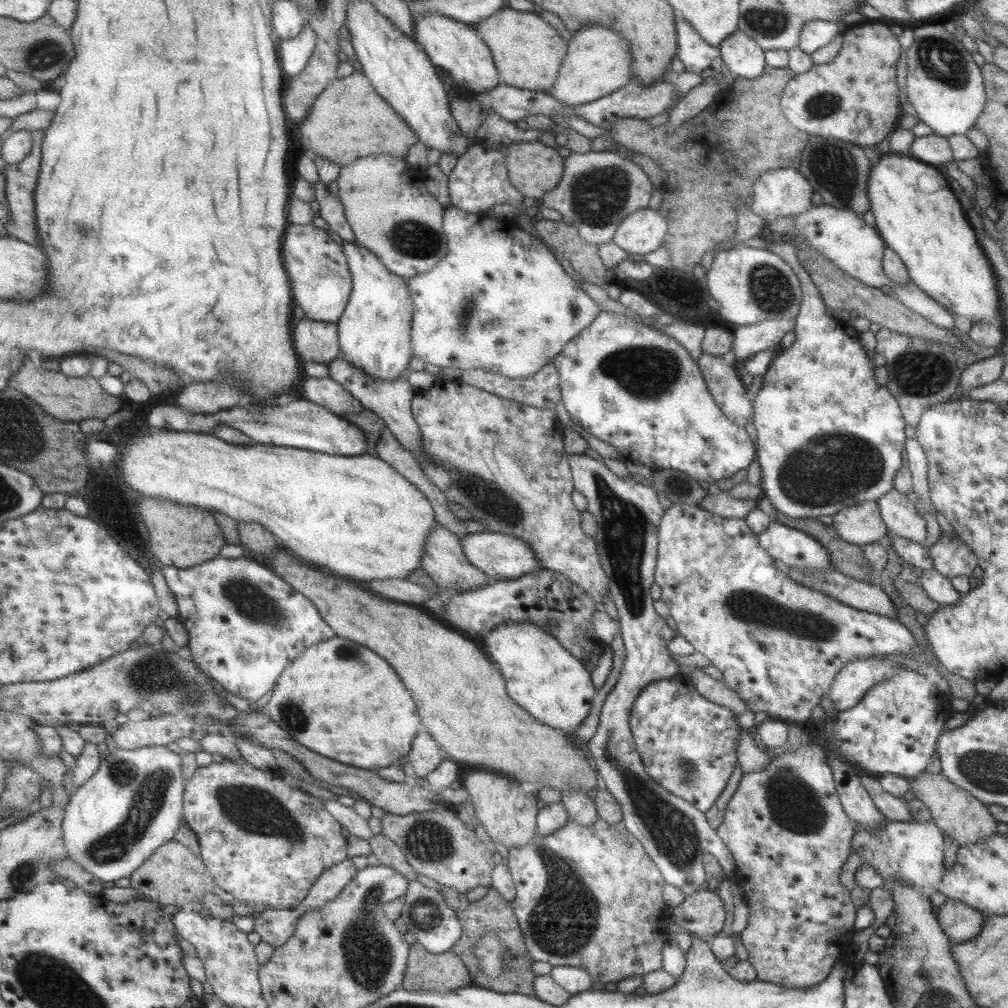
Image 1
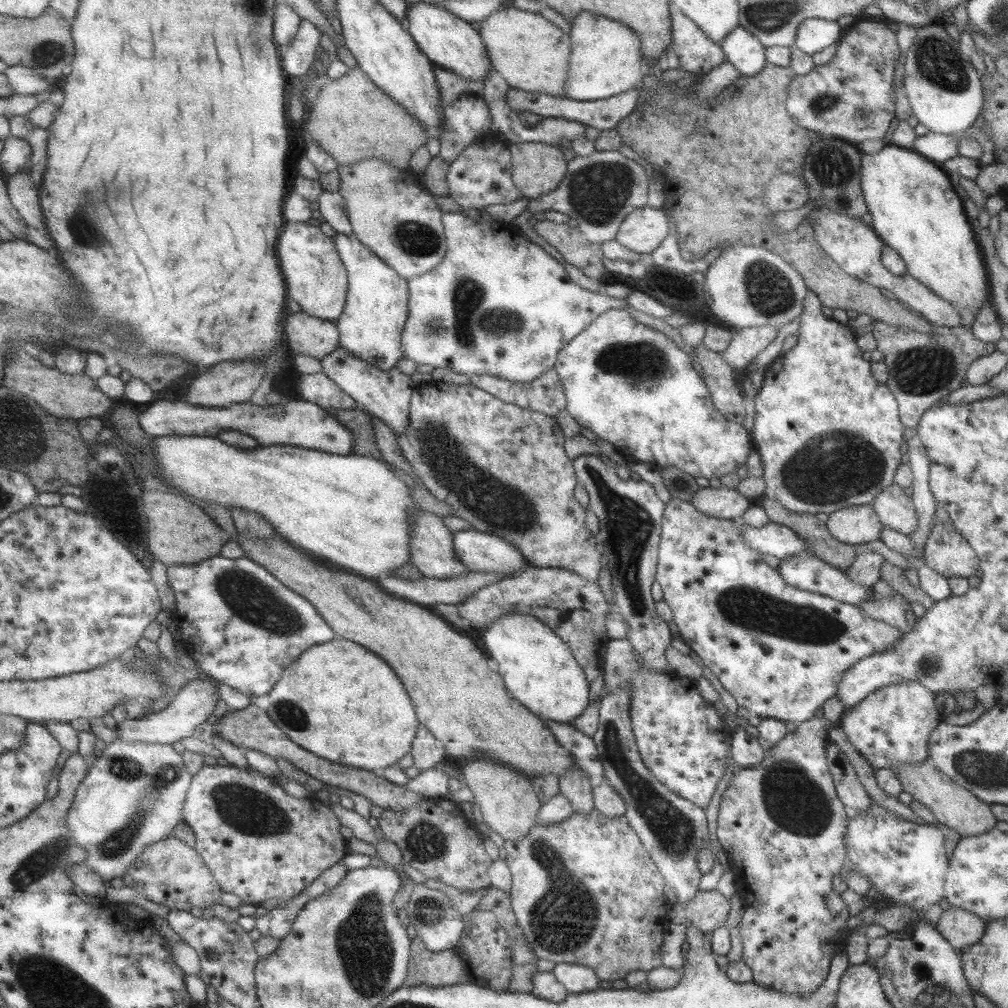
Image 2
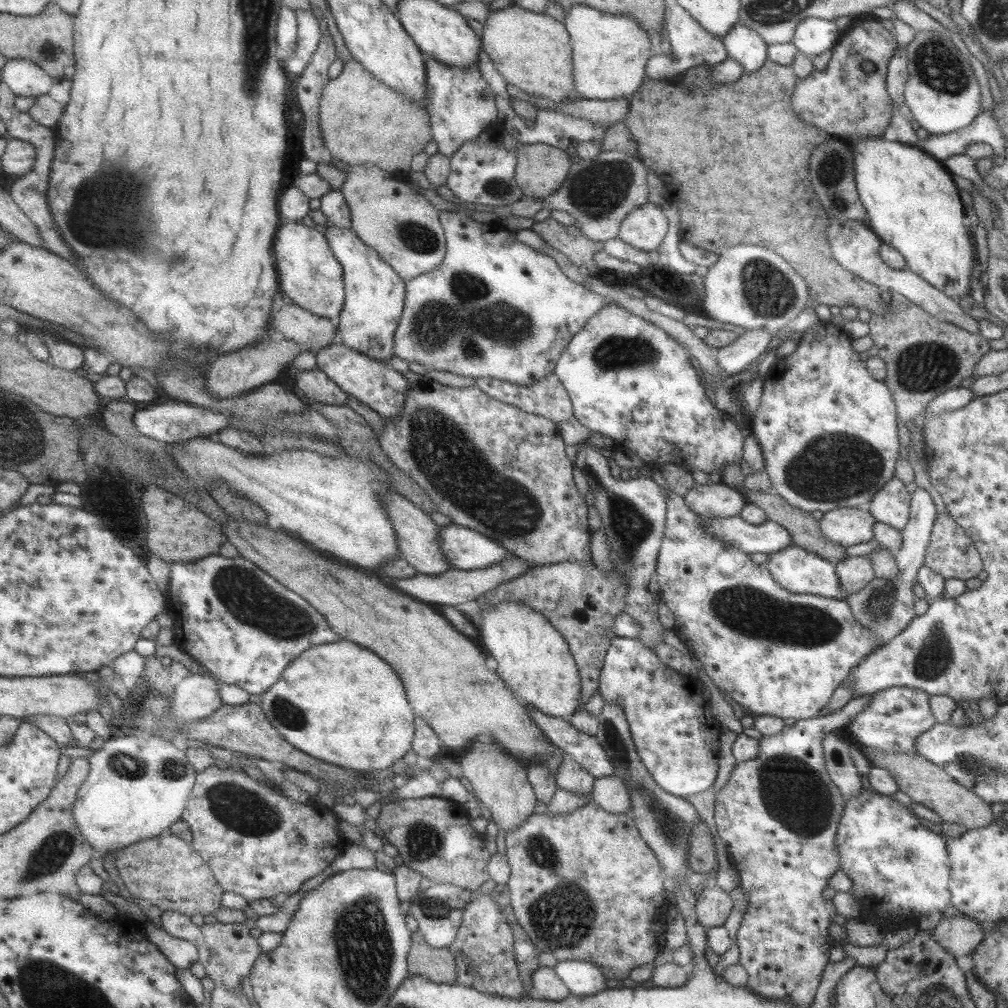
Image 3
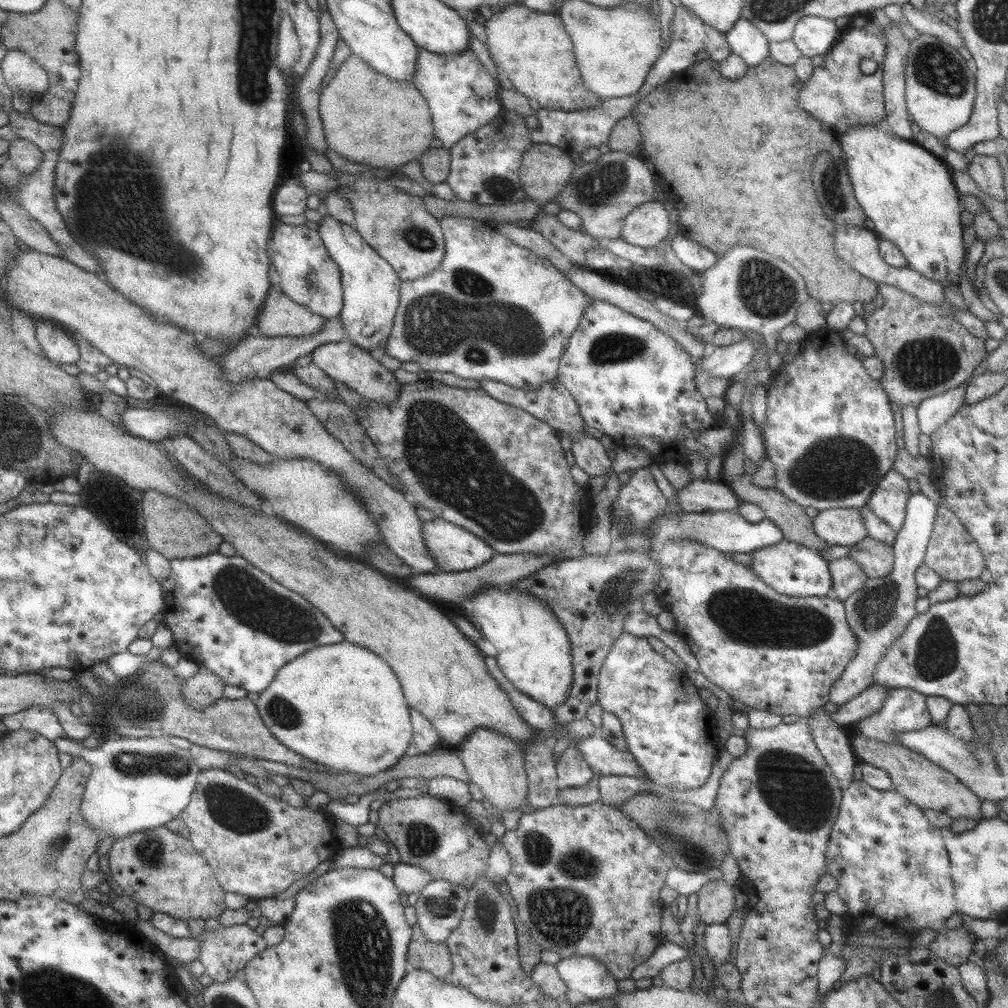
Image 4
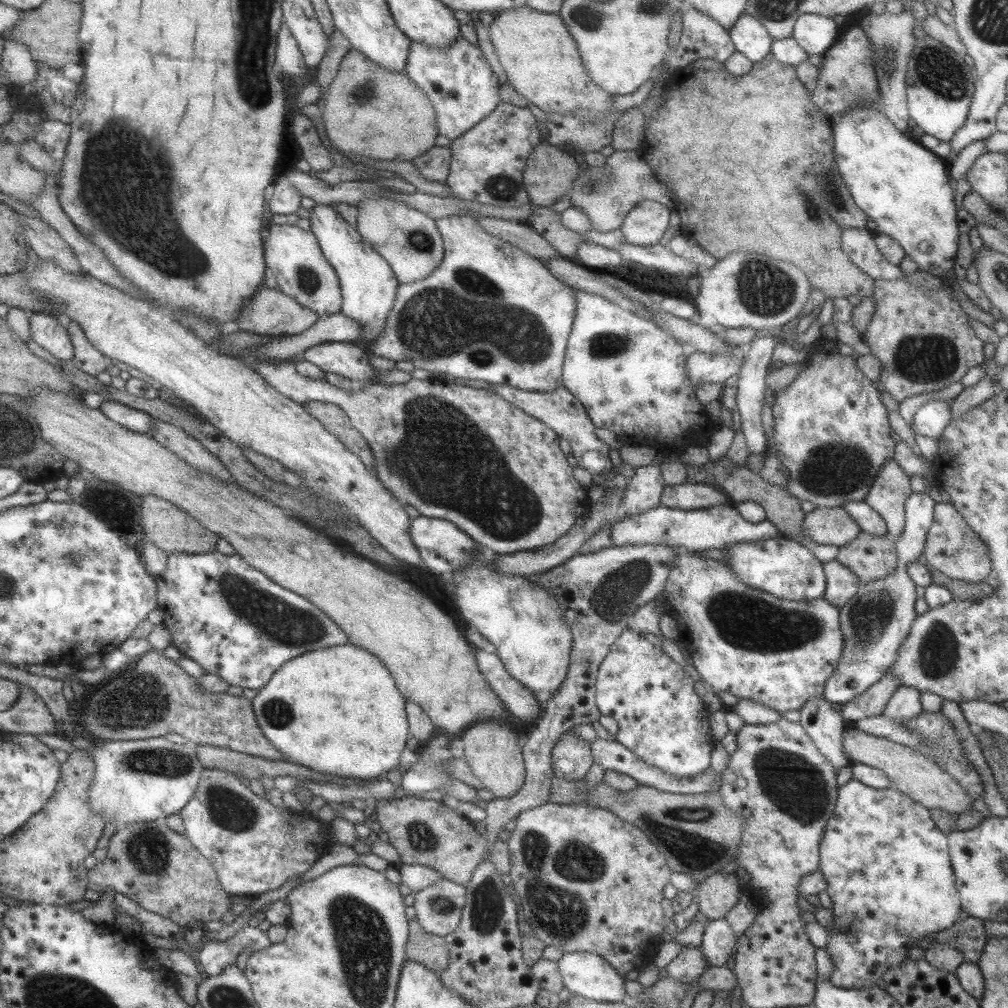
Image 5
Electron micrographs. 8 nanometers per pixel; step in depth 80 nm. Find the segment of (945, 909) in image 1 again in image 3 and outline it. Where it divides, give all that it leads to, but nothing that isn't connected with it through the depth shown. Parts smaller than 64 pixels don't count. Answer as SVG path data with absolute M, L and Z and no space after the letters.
M965 914L941 919L932 931L931 937L934 941L955 959L971 955L984 939L981 927Z

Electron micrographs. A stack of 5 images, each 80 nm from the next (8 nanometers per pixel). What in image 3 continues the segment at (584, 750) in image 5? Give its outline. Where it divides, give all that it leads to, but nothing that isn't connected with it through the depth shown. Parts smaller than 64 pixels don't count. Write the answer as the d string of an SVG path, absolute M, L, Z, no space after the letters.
M565 757L555 776L556 788L578 795L591 796L592 784L596 778L589 774L577 761Z

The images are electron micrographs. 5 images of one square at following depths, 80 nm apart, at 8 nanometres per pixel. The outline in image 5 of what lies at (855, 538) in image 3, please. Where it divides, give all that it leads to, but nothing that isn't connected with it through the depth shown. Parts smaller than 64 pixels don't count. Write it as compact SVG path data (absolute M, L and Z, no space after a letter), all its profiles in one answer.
M816 506L804 514L801 530L819 545L841 547L859 536L857 523L840 506Z

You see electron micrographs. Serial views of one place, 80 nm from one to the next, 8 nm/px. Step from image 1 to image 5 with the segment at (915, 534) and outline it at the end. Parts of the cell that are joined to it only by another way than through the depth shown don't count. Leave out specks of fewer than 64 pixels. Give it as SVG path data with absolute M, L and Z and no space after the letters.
M892 458L879 467L863 500L885 521L886 536L899 540L904 527L905 499L912 493L909 477Z

